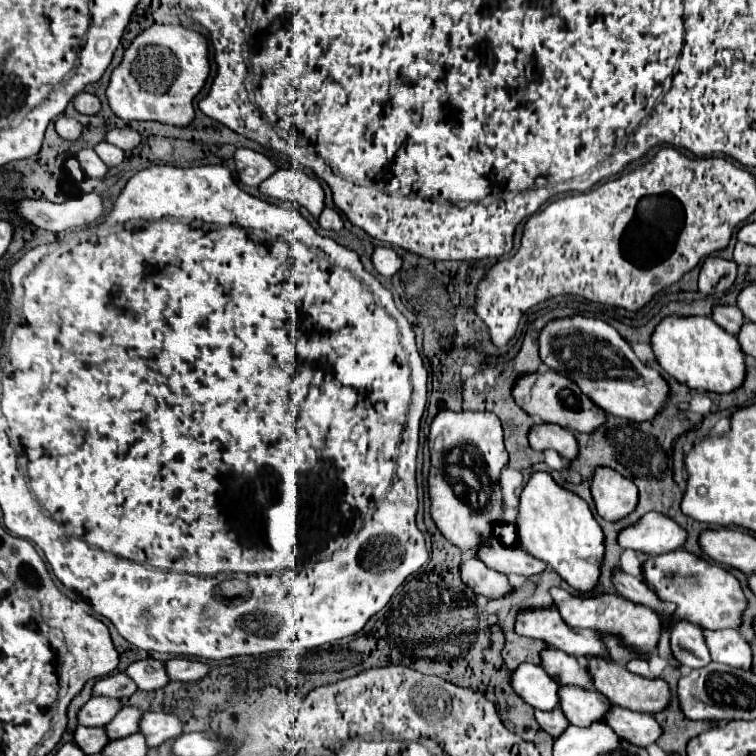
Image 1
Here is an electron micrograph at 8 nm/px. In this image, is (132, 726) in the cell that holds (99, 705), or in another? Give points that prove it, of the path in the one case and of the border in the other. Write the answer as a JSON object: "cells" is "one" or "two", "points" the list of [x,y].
{"cells":"two","points":[[104,727],[109,725],[109,723],[113,721],[113,719],[116,717],[116,714],[119,714],[120,710],[123,707],[125,707],[125,705]]}

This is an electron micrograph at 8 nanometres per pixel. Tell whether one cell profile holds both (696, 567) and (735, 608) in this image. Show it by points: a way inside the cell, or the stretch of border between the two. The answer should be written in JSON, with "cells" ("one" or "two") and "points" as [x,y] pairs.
{"cells":"one","points":[[715,588]]}

